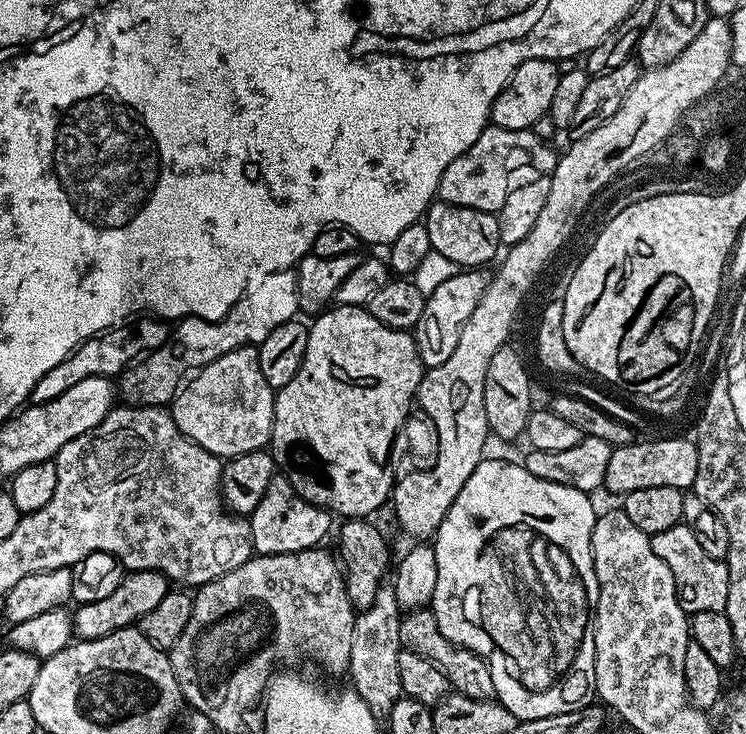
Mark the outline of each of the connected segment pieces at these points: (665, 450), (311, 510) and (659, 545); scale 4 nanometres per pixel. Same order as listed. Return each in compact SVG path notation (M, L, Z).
M679 435L640 438L631 444L615 445L610 456L610 463L606 466L604 488L617 494L630 490L643 490L646 486L674 486L681 490L691 489L696 483L698 474L698 450L691 439L680 439Z
M277 474L273 476L270 486L266 486L262 502L258 502L251 514L252 547L261 556L273 556L323 545L332 528L332 520L334 516L329 509L319 508L302 498L284 475Z
M683 522L670 526L670 530L662 530L662 534L652 537L654 554L670 566L670 574L674 574L676 597L680 600L682 610L686 614L714 610L723 612L728 593L728 566L718 558L710 558L706 550L702 550L698 538L694 538L694 530L690 530Z

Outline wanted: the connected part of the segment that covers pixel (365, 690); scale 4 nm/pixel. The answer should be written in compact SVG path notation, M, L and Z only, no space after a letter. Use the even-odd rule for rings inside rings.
M381 586L374 602L363 609L354 622L354 642L350 648L350 662L347 675L352 676L351 687L370 706L378 718L386 718L394 710L394 702L404 695L402 681L398 674L400 647L400 618L402 609L394 598L391 586Z

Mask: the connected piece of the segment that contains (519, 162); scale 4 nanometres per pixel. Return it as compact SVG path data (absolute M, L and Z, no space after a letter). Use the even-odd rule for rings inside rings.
M489 126L484 133L446 170L440 179L439 199L448 204L470 206L474 210L499 213L502 202L510 198L510 193L518 190L518 186L526 186L526 182L534 182L539 176L551 177L556 168L557 153L552 153L551 143L539 140L531 130L506 130Z

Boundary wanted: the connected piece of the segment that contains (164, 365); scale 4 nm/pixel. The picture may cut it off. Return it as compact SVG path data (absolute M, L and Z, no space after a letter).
M295 271L275 272L266 278L256 288L251 288L243 298L232 307L226 315L219 318L205 318L203 316L185 316L171 329L170 335L163 346L155 348L147 356L135 361L124 369L118 376L118 392L123 403L128 406L168 406L180 391L182 385L193 374L205 368L210 362L222 358L222 354L230 354L239 348L259 346L266 342L266 337L282 322L290 322L300 312L298 302L298 282Z

